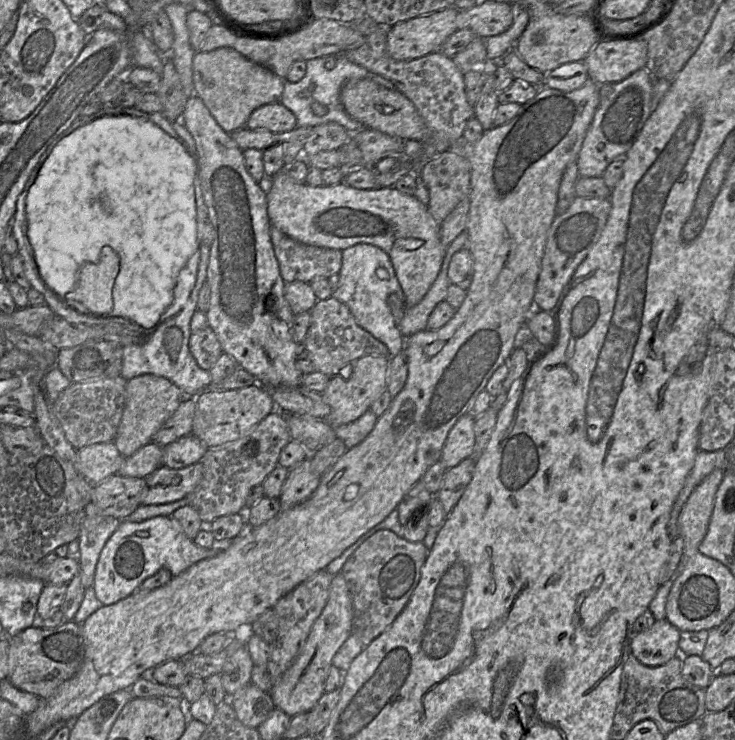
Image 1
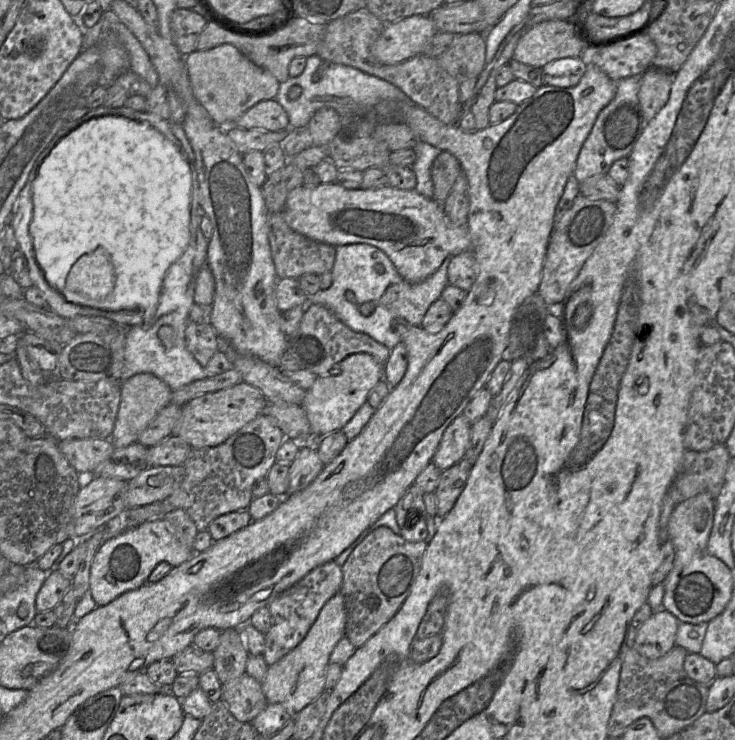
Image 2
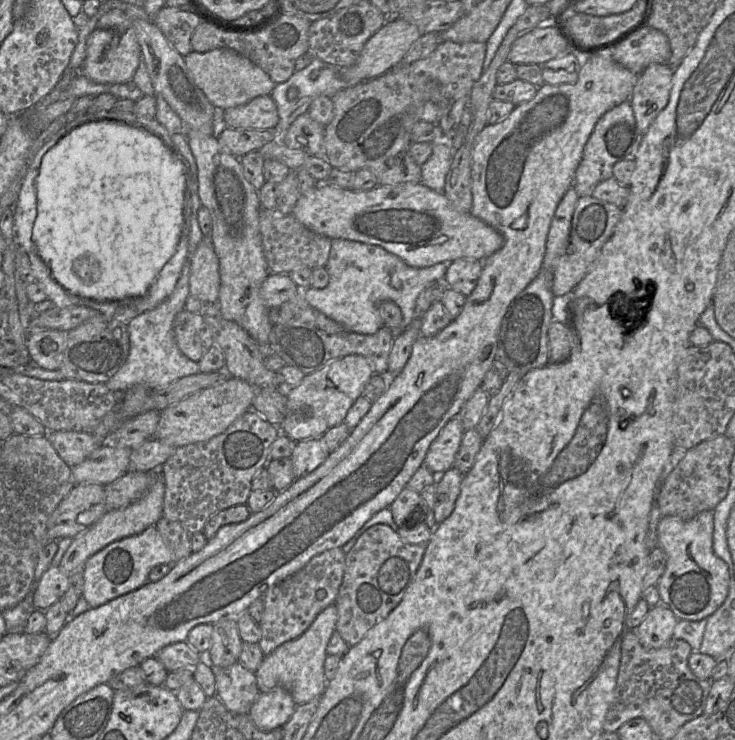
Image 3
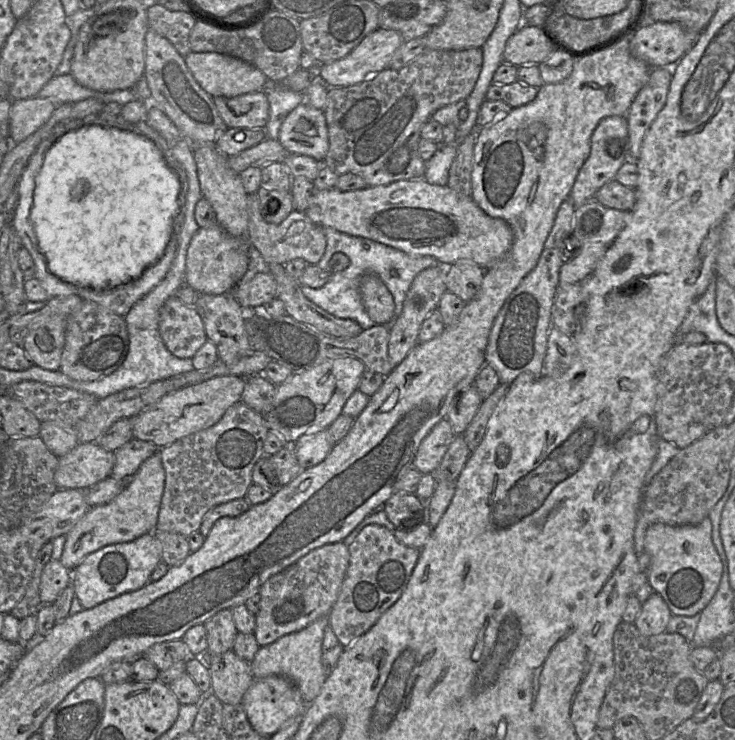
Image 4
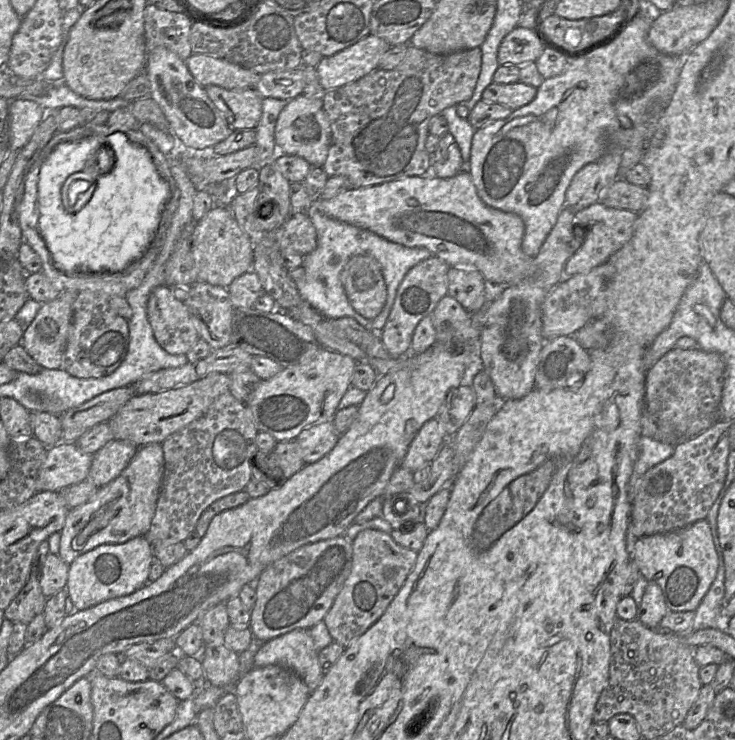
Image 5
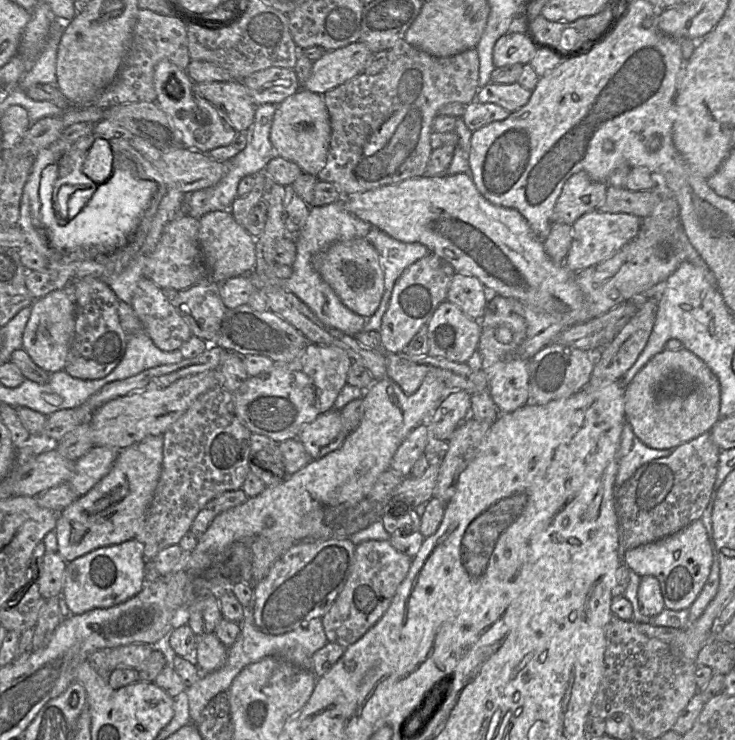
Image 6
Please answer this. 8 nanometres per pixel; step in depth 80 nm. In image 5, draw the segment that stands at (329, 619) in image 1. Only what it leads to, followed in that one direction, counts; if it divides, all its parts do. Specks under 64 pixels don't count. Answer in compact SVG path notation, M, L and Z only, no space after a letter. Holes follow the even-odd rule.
M296 629L261 645L254 657L254 667L281 665L295 672L314 691L323 674L318 651L308 629Z

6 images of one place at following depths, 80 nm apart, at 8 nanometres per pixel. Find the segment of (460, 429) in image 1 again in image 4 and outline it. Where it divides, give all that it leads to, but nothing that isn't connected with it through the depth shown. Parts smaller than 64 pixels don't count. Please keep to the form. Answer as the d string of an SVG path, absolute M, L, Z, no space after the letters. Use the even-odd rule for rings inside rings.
M440 420L422 440L413 461L413 467L420 473L431 474L440 465L449 445L455 439L450 422Z

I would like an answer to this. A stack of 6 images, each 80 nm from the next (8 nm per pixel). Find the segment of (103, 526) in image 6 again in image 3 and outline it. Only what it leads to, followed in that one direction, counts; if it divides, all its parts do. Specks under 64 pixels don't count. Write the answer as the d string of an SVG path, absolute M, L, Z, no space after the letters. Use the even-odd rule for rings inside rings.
M161 470L156 471L156 479L139 500L124 508L111 509L96 523L79 533L72 540L71 545L64 553L59 567L70 574L77 568L84 567L85 562L108 544L143 532L149 526L155 525L163 517L165 484Z

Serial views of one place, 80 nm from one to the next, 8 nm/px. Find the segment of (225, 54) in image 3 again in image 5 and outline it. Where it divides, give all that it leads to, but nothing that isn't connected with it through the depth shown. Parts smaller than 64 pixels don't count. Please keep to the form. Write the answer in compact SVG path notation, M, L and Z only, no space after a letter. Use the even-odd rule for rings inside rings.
M192 54L185 63L204 88L209 85L228 90L253 88L261 76L237 64L205 54Z

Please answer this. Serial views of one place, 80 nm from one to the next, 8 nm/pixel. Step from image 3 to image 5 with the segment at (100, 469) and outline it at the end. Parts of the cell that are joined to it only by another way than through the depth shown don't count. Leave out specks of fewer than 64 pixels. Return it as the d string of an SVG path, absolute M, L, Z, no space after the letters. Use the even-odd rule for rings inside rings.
M75 442L58 443L48 447L47 456L39 468L37 491L60 491L70 485L78 484L88 478L93 455L80 450Z

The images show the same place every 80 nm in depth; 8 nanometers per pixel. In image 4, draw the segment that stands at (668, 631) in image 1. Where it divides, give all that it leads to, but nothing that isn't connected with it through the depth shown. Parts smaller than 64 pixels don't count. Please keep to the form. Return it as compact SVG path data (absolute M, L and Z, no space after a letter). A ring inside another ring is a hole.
M654 591L643 602L641 611L634 624L643 635L658 635L666 631L671 616L671 610L664 599L659 593Z

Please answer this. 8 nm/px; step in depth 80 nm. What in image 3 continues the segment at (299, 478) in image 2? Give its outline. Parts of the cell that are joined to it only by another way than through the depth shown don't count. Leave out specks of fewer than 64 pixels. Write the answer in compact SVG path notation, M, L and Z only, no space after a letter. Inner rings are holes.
M321 438L301 440L295 443L291 462L296 478L301 478L318 468L327 458L327 451Z

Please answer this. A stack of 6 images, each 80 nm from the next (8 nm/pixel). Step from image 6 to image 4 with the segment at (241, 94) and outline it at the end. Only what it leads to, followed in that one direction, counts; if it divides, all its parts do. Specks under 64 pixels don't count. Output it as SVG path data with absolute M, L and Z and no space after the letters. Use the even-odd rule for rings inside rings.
M265 91L227 98L213 97L217 111L228 128L264 129L269 120L269 101Z

